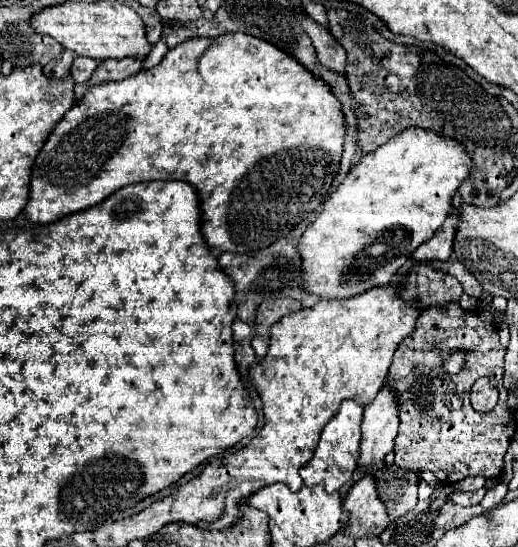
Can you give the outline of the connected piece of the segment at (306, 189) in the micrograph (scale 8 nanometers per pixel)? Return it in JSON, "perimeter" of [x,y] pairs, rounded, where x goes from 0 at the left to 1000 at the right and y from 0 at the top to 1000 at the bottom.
{"perimeter":[[[431,60],[423,68],[373,68],[353,75],[338,90],[326,90],[322,101],[311,108],[311,115],[292,126],[272,126],[268,133],[237,148],[203,148],[195,155],[172,159],[164,177],[149,185],[122,210],[122,218],[110,225],[91,261],[83,265],[60,313],[60,353],[48,389],[60,408],[102,408],[133,389],[149,389],[156,382],[195,371],[203,360],[210,360],[214,353],[222,353],[226,346],[249,335],[295,331],[295,327],[349,327],[349,331],[365,331],[384,349],[396,441],[427,459],[485,463],[508,455],[512,448],[523,448],[539,433],[550,433],[566,415],[573,415],[581,404],[589,404],[624,375],[624,367],[635,360],[635,349],[643,346],[643,327],[651,324],[658,305],[662,261],[666,261],[666,207],[658,199],[654,181],[620,141],[608,141],[569,104],[546,97],[519,75],[508,75],[500,68],[481,68],[473,60]]]}

